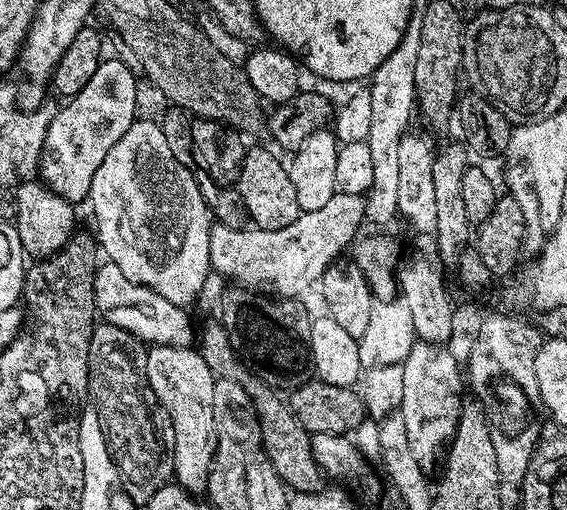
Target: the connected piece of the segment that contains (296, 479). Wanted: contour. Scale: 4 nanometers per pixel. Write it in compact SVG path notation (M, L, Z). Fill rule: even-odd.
M215 318L207 321L202 330L200 327L197 346L203 360L217 378L233 380L251 396L253 407L256 409L258 435L262 449L288 489L297 494L316 494L324 489L323 473L313 454L311 434L303 428L299 420L295 419L288 403L277 396L278 391L255 376L253 371L238 357L225 326Z

